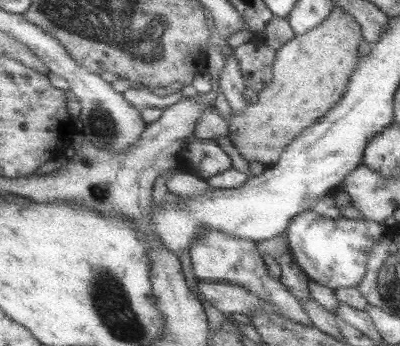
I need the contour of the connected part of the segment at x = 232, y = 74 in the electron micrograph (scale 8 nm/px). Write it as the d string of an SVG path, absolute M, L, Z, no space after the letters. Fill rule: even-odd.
M233 55L224 60L223 69L219 73L218 86L233 113L245 109L248 102L243 96L243 79Z

